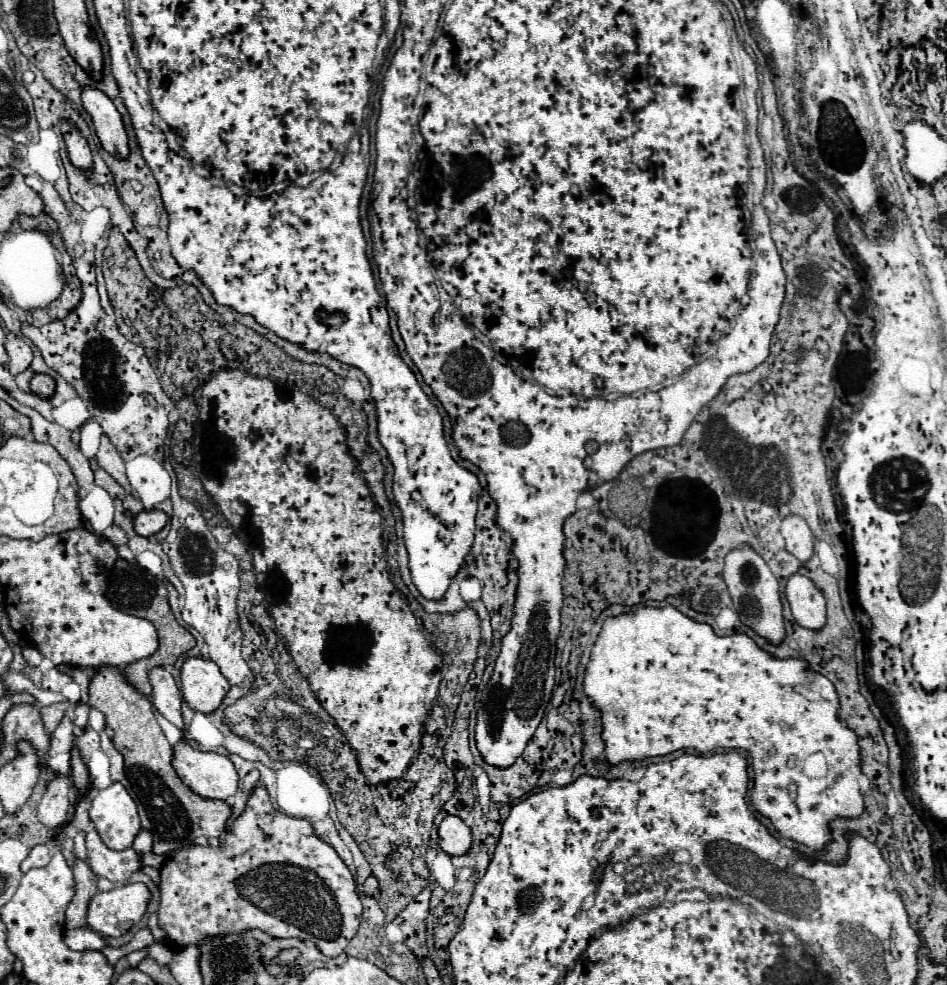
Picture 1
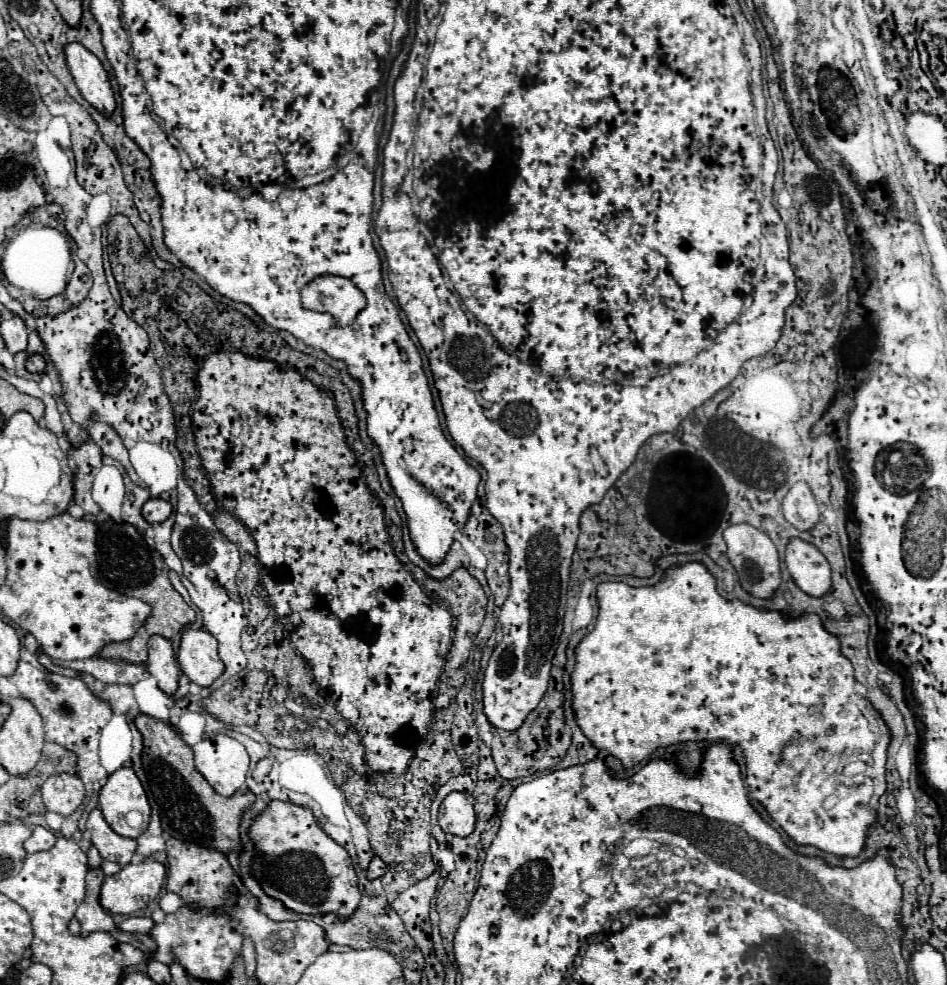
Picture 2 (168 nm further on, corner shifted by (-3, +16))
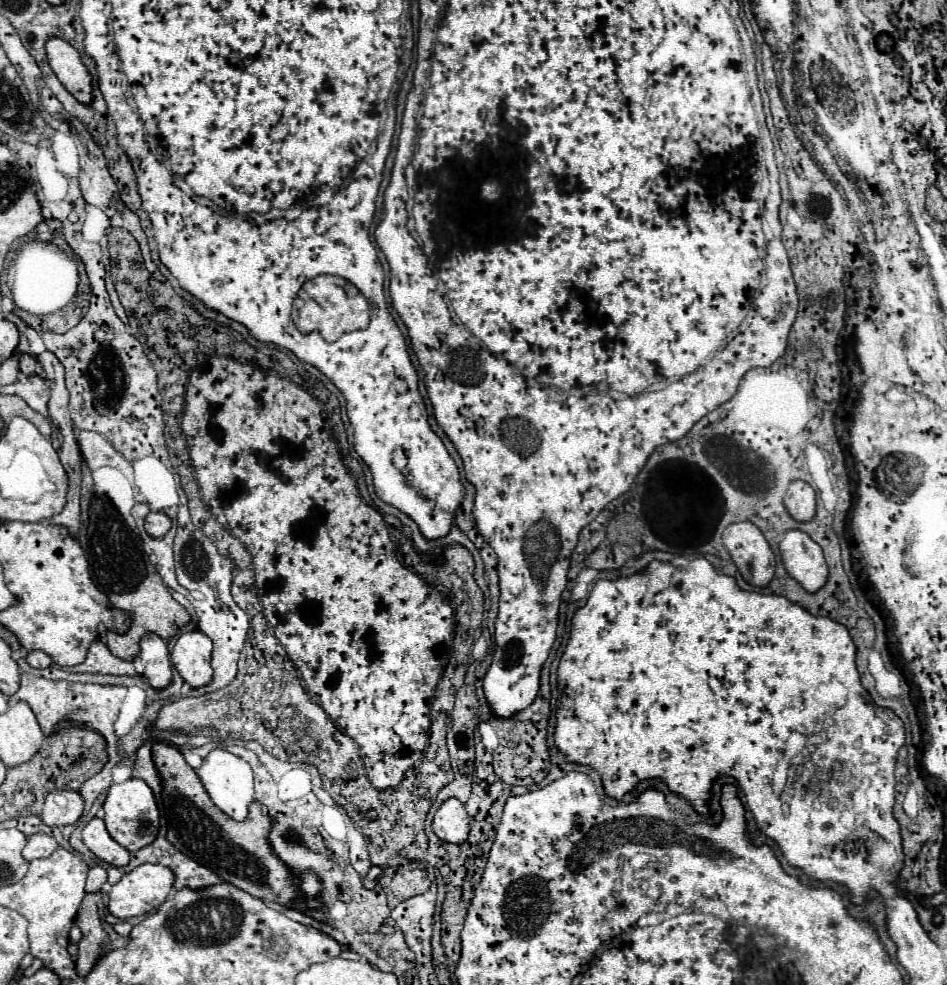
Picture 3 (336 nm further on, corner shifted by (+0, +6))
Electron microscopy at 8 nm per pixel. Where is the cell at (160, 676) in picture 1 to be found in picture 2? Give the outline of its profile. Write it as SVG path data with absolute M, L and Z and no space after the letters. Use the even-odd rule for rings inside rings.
M151 636L151 640L149 640L147 670L149 670L151 676L157 678L159 688L167 696L173 696L177 692L179 664L175 660L171 642L167 638L163 638L163 636Z

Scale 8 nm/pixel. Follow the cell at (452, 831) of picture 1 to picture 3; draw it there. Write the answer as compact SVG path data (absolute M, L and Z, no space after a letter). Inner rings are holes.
M448 798L434 814L432 828L440 840L450 842L450 844L464 844L470 832L464 804L456 798Z

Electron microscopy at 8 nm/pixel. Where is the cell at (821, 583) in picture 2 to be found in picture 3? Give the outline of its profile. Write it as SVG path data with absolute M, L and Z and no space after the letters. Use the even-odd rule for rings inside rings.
M788 530L780 542L780 554L788 574L802 584L804 590L816 592L826 584L828 564L822 548L802 530Z

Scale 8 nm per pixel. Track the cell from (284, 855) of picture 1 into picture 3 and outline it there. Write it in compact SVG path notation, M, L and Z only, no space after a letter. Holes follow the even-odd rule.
M176 852L172 856L170 868L176 874L176 882L174 882L176 890L180 890L184 886L188 886L188 888L204 888L204 886L212 886L216 882L222 882L212 870L204 868L202 864L194 862L192 858L188 858L182 852Z

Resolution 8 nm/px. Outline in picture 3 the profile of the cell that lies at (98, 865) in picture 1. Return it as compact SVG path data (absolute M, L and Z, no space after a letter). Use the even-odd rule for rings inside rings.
M92 818L82 830L84 844L104 862L112 866L126 866L130 860L130 852L122 848L106 830L100 818Z

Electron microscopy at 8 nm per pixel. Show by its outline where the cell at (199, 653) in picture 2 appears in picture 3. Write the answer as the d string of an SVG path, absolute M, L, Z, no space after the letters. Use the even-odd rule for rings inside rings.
M200 630L180 634L172 648L172 662L180 676L184 678L184 682L188 682L192 688L210 684L212 680L210 656L212 640Z

